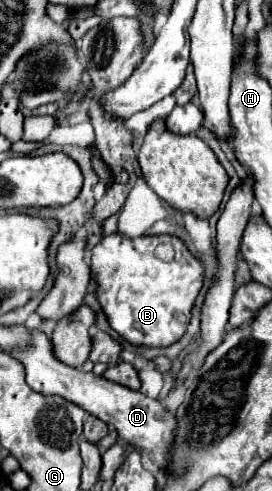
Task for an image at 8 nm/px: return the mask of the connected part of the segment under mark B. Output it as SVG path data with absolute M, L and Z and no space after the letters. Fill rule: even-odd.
M122 234L104 236L102 242L92 250L92 274L96 280L100 306L106 312L110 326L132 346L148 346L148 348L170 346L178 338L182 338L190 322L190 312L196 302L196 296L204 284L204 264L186 248L186 244L180 238L170 234L138 236L138 238L126 238ZM162 242L170 242L174 246L172 262L164 262L156 258L154 250Z

